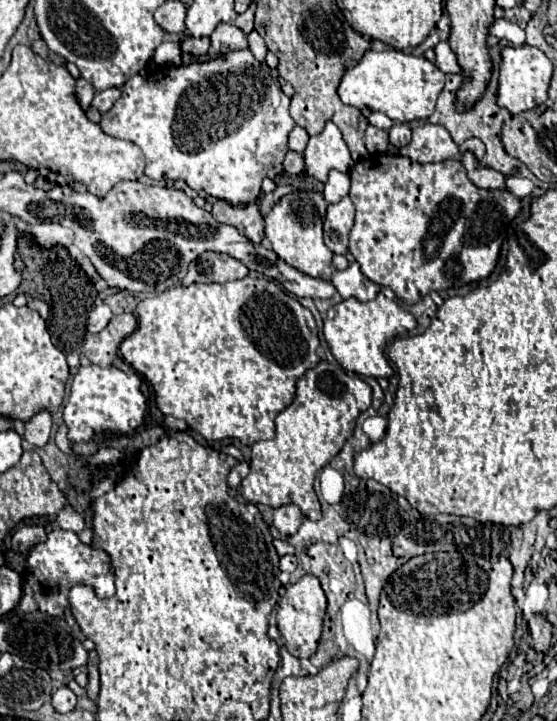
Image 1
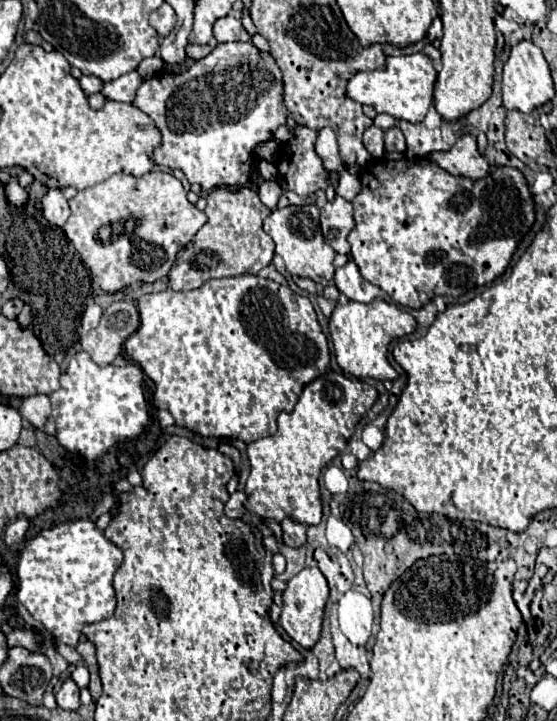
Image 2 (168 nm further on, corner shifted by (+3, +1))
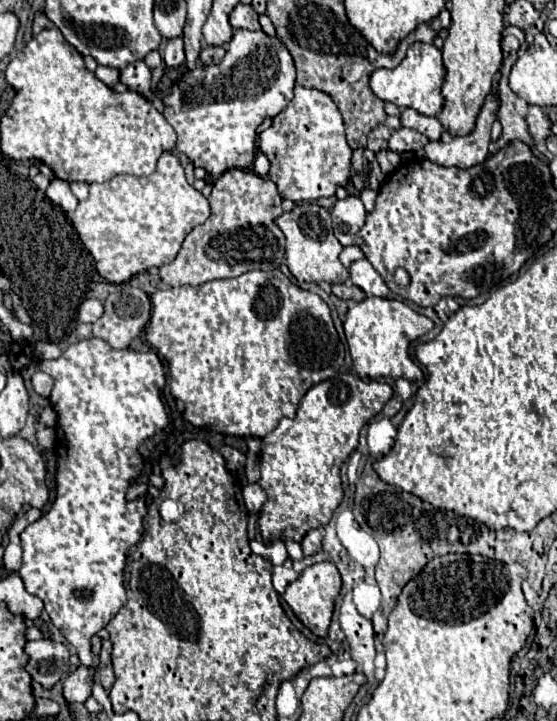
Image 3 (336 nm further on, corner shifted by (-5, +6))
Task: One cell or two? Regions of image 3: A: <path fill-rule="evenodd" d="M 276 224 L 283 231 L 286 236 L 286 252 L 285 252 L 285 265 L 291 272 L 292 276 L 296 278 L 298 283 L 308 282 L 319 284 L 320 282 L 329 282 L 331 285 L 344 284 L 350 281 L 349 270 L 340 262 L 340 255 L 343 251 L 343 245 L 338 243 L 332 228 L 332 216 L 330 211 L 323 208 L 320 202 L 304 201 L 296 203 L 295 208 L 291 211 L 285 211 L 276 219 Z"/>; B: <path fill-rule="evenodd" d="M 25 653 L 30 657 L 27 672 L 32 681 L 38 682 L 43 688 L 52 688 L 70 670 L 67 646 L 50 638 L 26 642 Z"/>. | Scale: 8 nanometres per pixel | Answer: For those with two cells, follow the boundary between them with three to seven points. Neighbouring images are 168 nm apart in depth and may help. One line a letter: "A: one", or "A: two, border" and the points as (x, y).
A: one
B: one

